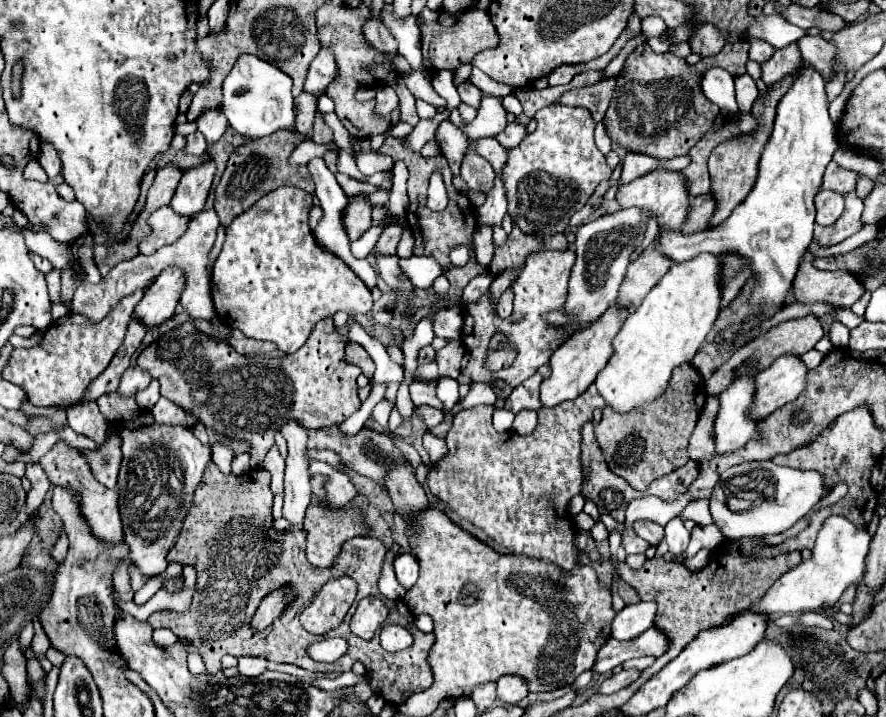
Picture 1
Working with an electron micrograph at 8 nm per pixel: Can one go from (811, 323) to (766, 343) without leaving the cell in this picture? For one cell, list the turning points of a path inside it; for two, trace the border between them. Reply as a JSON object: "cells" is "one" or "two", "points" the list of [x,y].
{"cells":"one","points":[[787,333]]}

